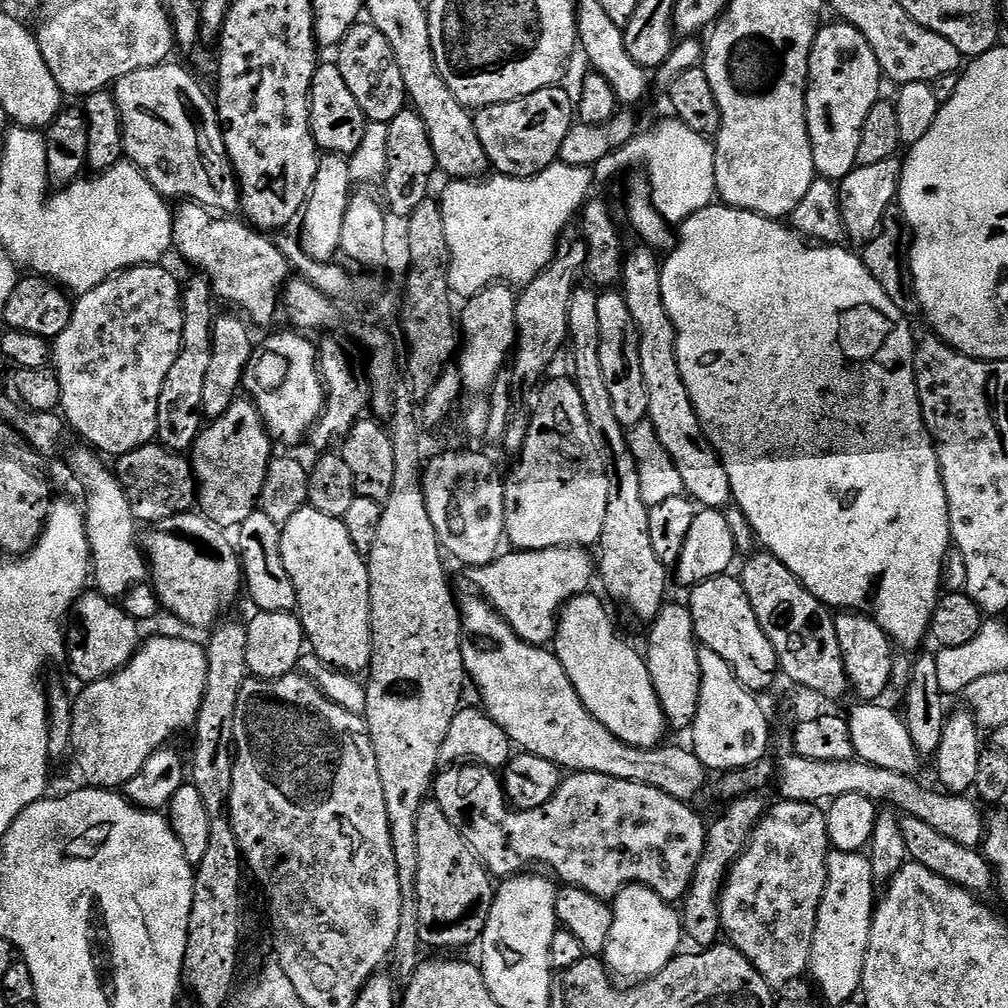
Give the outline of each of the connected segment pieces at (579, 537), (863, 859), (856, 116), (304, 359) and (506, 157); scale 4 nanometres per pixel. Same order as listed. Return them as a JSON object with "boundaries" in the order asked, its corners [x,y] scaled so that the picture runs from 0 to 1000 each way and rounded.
{"boundaries":[[[[545,376],[535,386],[534,394],[536,393],[536,398],[532,401],[532,410],[530,408],[527,410],[522,438],[514,449],[516,461],[508,469],[503,469],[500,477],[500,531],[503,539],[505,541],[508,539],[507,543],[509,545],[518,548],[537,548],[543,544],[582,545],[583,540],[587,540],[587,542],[594,541],[595,531],[597,530],[597,517],[601,514],[601,493],[605,490],[605,474],[601,470],[601,462],[597,458],[593,442],[589,442],[589,431],[585,427],[585,419],[581,415],[581,403],[577,403],[577,391],[573,391],[570,376],[547,377]]],[[[822,844],[819,881],[812,899],[804,946],[804,968],[810,971],[810,980],[821,996],[835,998],[840,992],[850,991],[854,983],[855,962],[859,942],[863,938],[865,907],[871,896],[869,881],[871,874],[857,845]]],[[[818,23],[810,33],[804,54],[801,87],[801,127],[813,176],[831,181],[846,170],[858,117],[873,98],[875,72],[869,52],[845,24]]],[[[285,328],[253,342],[242,368],[240,385],[260,411],[271,438],[294,440],[309,430],[311,421],[321,408],[323,382],[315,364],[314,342],[302,334],[305,332]]],[[[560,85],[539,87],[513,99],[475,108],[470,118],[478,149],[482,149],[485,164],[495,174],[532,175],[553,162],[558,141],[569,122],[569,95]]]]}

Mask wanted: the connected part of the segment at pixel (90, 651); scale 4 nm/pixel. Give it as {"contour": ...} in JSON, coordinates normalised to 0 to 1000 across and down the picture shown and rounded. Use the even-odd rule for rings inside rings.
{"contour":[[[94,585],[84,586],[76,595],[73,610],[65,623],[65,659],[83,679],[92,679],[94,675],[120,667],[139,644],[139,623],[137,616],[114,594]]]}

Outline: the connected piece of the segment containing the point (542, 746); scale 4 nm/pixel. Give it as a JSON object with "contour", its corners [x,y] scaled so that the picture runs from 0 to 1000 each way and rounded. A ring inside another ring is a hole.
{"contour":[[[475,589],[467,590],[461,595],[457,594],[454,599],[460,665],[467,682],[469,679],[476,686],[475,697],[479,705],[483,706],[486,712],[490,712],[490,716],[494,716],[498,724],[502,724],[513,743],[530,748],[534,752],[542,752],[542,756],[550,756],[557,764],[563,764],[564,767],[588,766],[605,768],[605,772],[632,774],[641,780],[657,784],[657,788],[665,788],[665,792],[673,792],[682,798],[690,796],[694,785],[702,778],[704,766],[686,741],[674,742],[671,738],[660,737],[649,742],[630,742],[605,728],[605,724],[601,724],[601,720],[597,720],[597,716],[593,716],[593,712],[589,712],[585,704],[581,704],[577,692],[573,692],[573,685],[569,685],[562,665],[558,665],[558,657],[554,657],[551,646],[535,639],[524,639],[500,616],[500,612],[481,592]]]}

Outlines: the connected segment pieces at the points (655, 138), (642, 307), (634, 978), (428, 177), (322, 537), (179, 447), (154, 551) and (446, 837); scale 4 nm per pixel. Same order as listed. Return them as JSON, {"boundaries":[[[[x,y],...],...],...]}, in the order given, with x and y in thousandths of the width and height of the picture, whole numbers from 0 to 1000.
{"boundaries":[[[[664,115],[641,131],[636,130],[615,148],[593,160],[588,168],[588,178],[601,181],[607,175],[627,163],[641,161],[641,178],[646,185],[650,206],[666,223],[674,223],[692,208],[705,205],[709,199],[708,177],[709,144],[703,136],[692,133],[670,115]]],[[[635,244],[632,250],[627,250],[617,258],[617,289],[621,304],[625,304],[625,315],[629,315],[629,323],[633,327],[635,336],[635,350],[637,351],[637,376],[641,379],[641,399],[643,400],[644,419],[653,431],[653,438],[665,450],[669,462],[673,462],[673,470],[677,470],[677,482],[680,489],[694,504],[721,505],[727,499],[724,470],[720,470],[720,462],[714,457],[710,443],[702,437],[700,421],[694,418],[695,410],[687,397],[687,389],[679,378],[680,366],[673,355],[671,344],[671,324],[659,303],[657,296],[657,280],[655,279],[656,259],[651,259],[652,251],[642,244]]],[[[622,877],[606,894],[607,918],[605,931],[601,935],[597,951],[608,969],[620,968],[623,974],[638,974],[653,966],[657,958],[661,958],[676,943],[677,922],[674,904],[664,894],[658,893],[653,886],[639,877]]],[[[412,109],[395,113],[395,117],[391,117],[384,125],[386,132],[379,198],[390,215],[393,213],[404,216],[411,208],[415,208],[420,198],[426,197],[425,186],[429,183],[429,174],[434,174],[435,171],[431,145],[427,145],[427,133],[423,133],[423,125]]],[[[303,502],[285,516],[278,525],[280,542],[280,562],[288,569],[294,586],[293,606],[302,622],[304,639],[307,644],[328,663],[335,663],[346,669],[364,668],[369,652],[369,622],[367,621],[367,573],[364,555],[347,538],[340,516],[327,514],[327,510]]],[[[190,272],[181,286],[181,308],[183,322],[181,323],[181,345],[173,363],[169,363],[169,371],[165,371],[165,379],[161,383],[161,395],[157,395],[157,423],[155,432],[158,439],[171,448],[186,449],[194,436],[198,434],[198,426],[203,424],[204,414],[200,407],[200,386],[204,376],[204,366],[208,364],[210,350],[210,283],[200,272]]],[[[191,506],[173,514],[165,514],[154,521],[147,533],[142,533],[141,544],[149,564],[149,578],[155,585],[160,604],[176,611],[183,619],[215,618],[217,607],[222,607],[237,591],[240,591],[240,564],[235,545],[225,536],[223,529],[215,524],[205,512]]],[[[423,796],[417,804],[415,804],[415,927],[417,928],[418,938],[429,940],[460,940],[463,937],[471,938],[482,919],[482,911],[486,907],[486,899],[490,888],[490,873],[483,861],[475,853],[468,841],[462,835],[462,831],[458,831],[458,827],[454,827],[454,823],[450,819],[450,815],[446,815],[446,812],[442,812],[442,808],[438,808],[438,804],[432,796]]]]}

